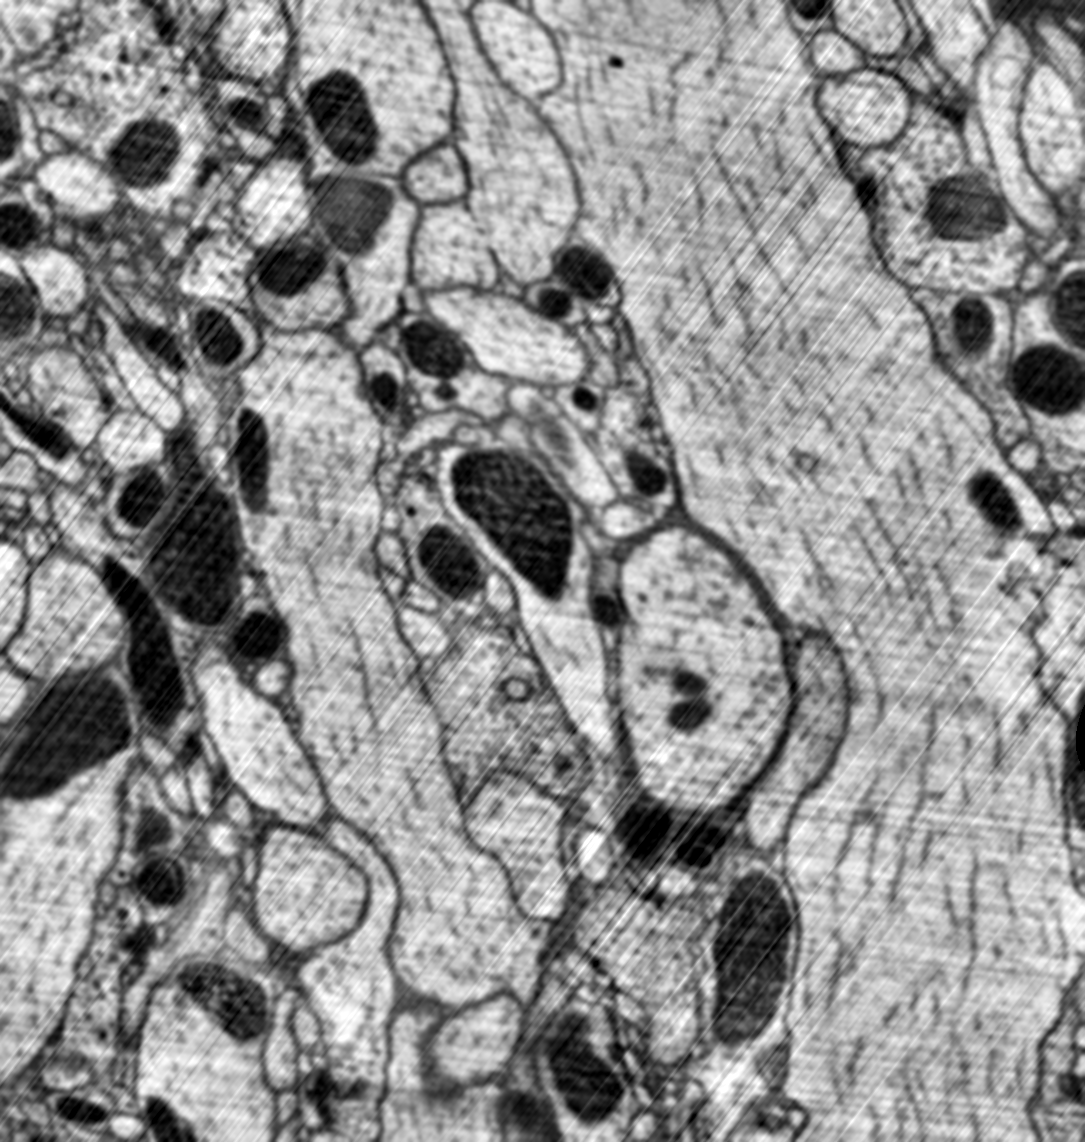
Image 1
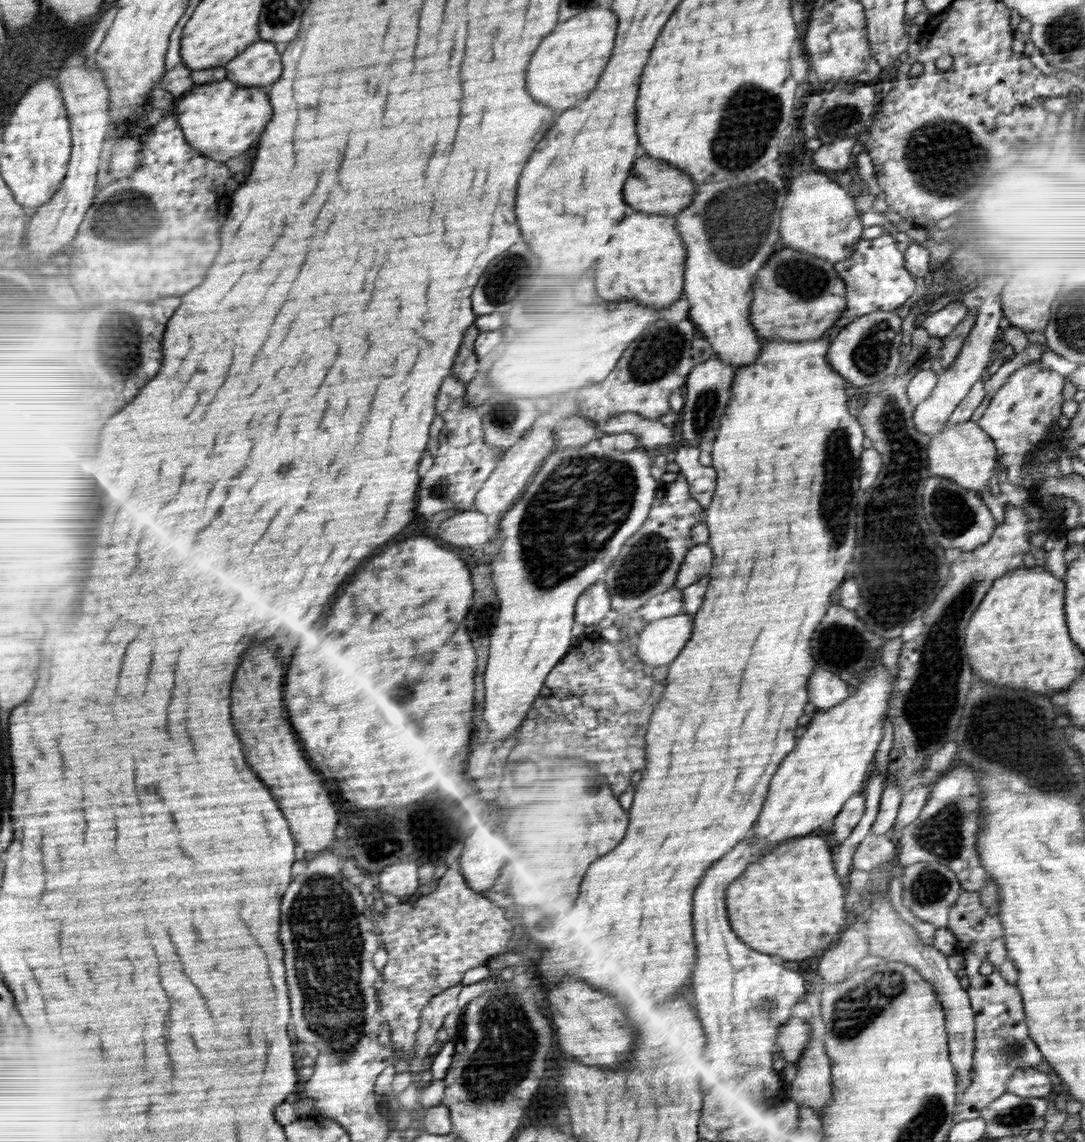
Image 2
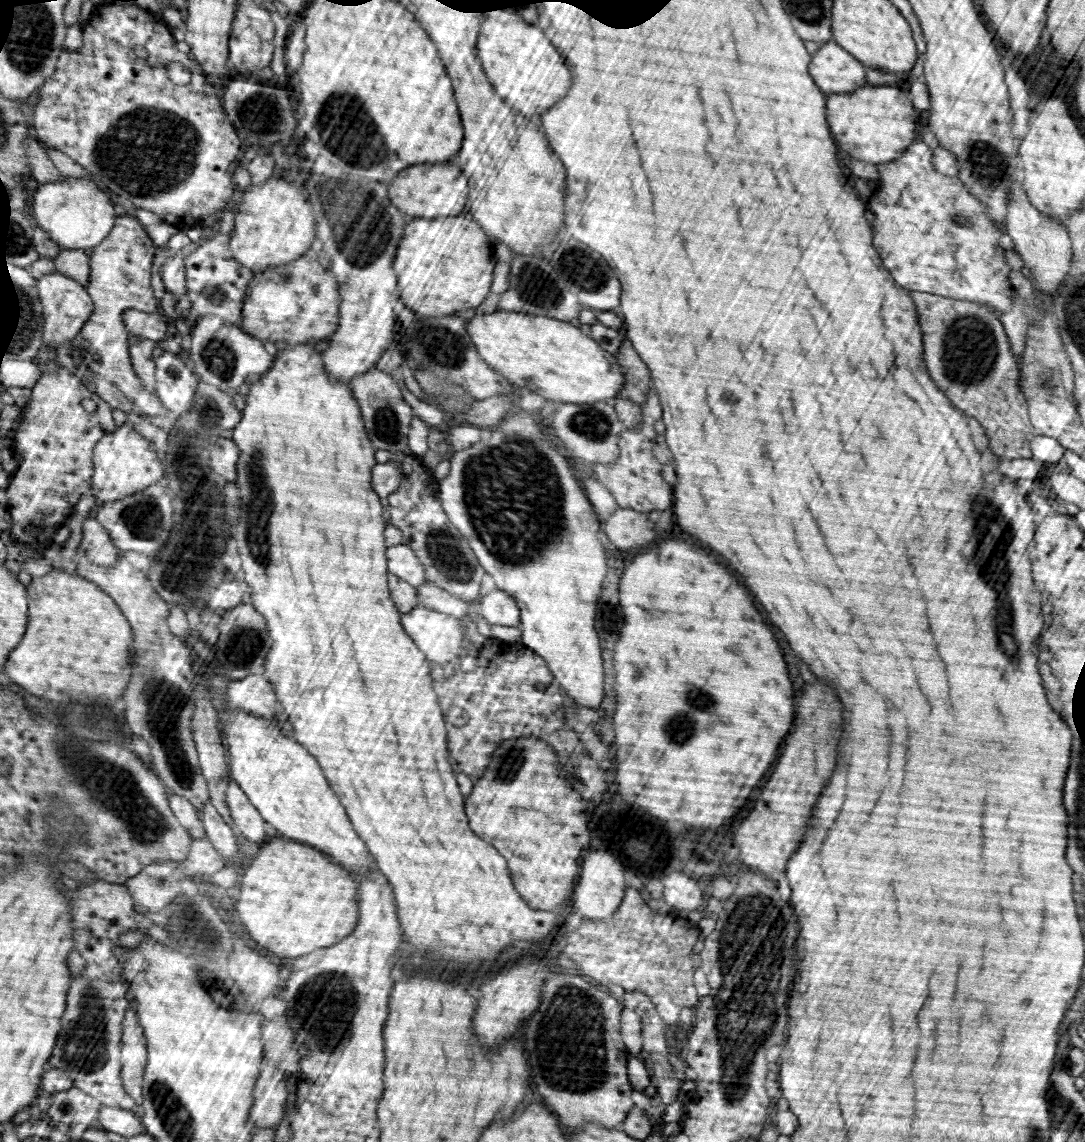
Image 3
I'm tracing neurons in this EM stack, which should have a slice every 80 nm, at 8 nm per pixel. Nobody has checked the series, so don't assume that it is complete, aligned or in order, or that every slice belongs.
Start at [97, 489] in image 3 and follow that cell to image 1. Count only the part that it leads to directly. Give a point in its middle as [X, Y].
[131, 439]

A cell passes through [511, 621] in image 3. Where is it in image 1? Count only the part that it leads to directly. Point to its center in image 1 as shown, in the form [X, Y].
[500, 596]

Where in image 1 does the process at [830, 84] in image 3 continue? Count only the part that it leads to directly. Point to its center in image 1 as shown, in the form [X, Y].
[831, 53]

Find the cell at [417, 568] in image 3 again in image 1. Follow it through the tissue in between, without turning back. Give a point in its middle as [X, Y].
[394, 554]

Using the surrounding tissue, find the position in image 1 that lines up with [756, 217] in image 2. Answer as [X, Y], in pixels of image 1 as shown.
[335, 210]

